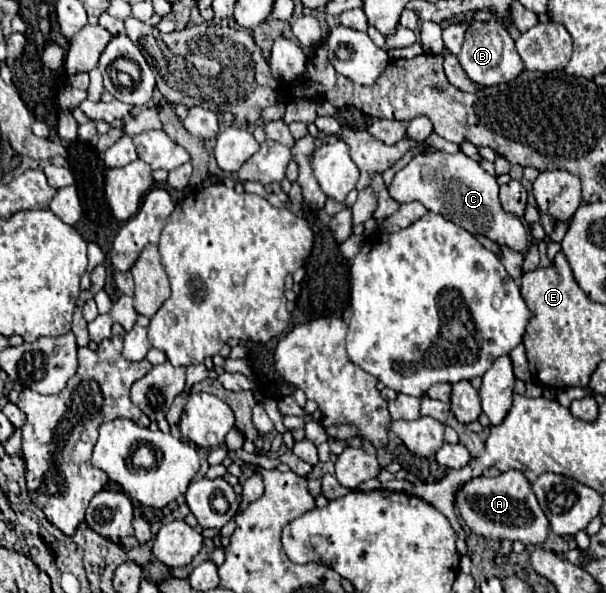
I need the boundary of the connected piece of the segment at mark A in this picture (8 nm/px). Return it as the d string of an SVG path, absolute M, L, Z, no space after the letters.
M508 470L496 478L486 478L486 476L472 478L456 492L454 506L460 512L460 516L464 518L466 526L474 534L484 536L494 542L520 540L526 546L528 544L540 546L550 534L548 520L528 484L528 480L518 470Z

